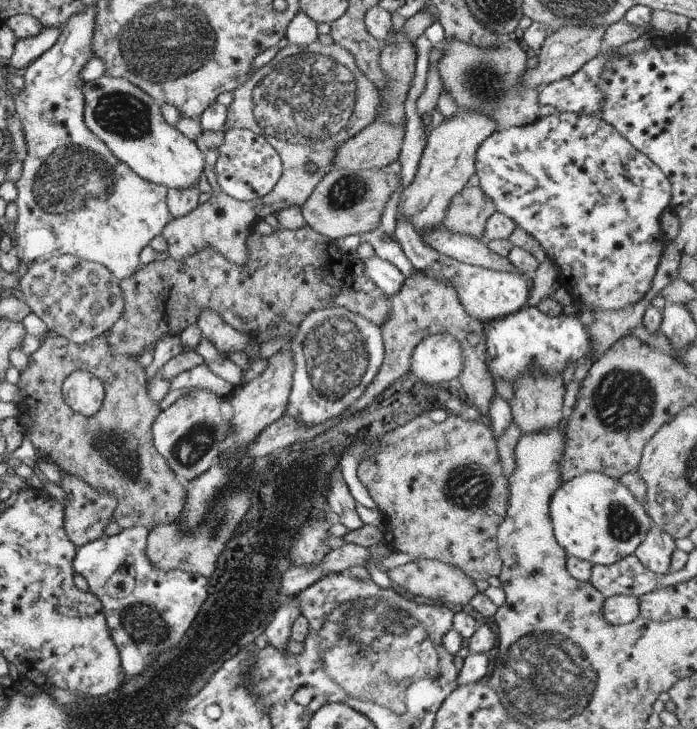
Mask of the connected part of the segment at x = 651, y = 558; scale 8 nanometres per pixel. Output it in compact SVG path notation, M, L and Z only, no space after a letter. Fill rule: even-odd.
M654 524L649 528L645 540L635 548L635 555L647 570L658 577L669 573L671 554L675 550L674 540L665 532L661 532Z

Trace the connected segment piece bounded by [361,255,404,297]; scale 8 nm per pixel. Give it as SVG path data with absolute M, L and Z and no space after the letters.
M376 255L363 258L361 261L364 264L364 275L376 284L378 292L389 297L401 290L401 285L404 283L403 274L391 262Z

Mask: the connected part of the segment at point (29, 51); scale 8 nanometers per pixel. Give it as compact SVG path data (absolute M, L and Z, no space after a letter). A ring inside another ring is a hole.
M45 28L37 36L16 40L8 65L14 70L23 68L31 60L35 60L40 54L43 54L50 46L53 46L59 33L57 28Z

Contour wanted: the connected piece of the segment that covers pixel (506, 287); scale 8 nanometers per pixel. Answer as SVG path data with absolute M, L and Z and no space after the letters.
M405 216L396 218L393 232L412 268L423 272L427 278L433 278L433 280L439 280L447 286L453 286L463 310L483 325L491 320L499 320L499 318L505 318L507 314L517 312L527 302L530 288L521 271L499 272L498 270L463 264L463 262L457 262L445 254L439 254L433 248L429 248L427 244L423 244L420 234L413 230L413 224L409 224L409 220Z

